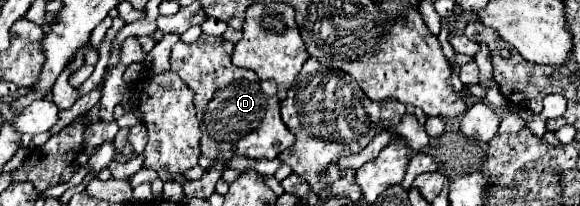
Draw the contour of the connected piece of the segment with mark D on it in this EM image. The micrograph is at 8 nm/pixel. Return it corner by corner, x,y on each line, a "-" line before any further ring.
202,34
194,44
178,42
172,48
172,70
194,90
196,110
200,118
200,150
212,160
230,160
232,156
266,158
272,160
296,138
280,118
280,100
276,96
274,82
262,82
252,70
244,70
232,64
234,44
224,38
212,38

